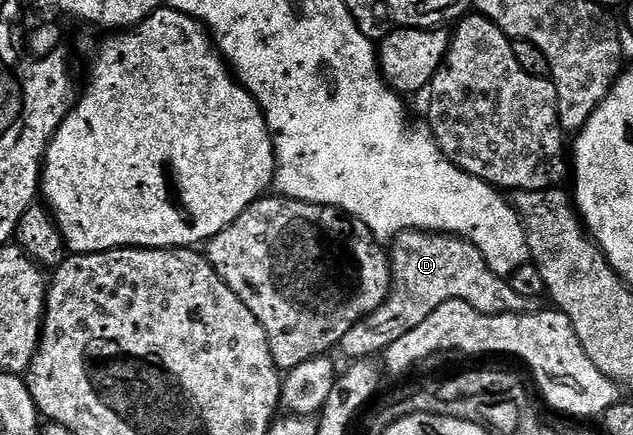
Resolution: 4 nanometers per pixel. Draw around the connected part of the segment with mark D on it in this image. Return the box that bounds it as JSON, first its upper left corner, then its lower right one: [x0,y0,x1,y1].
[339,229,539,360]

